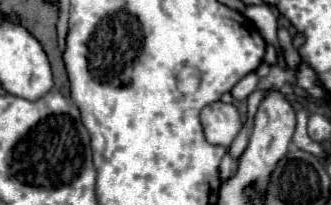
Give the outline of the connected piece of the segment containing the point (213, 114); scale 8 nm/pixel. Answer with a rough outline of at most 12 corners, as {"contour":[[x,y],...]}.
{"contour":[[233,104],[201,110],[205,140],[225,148],[243,128]]}

